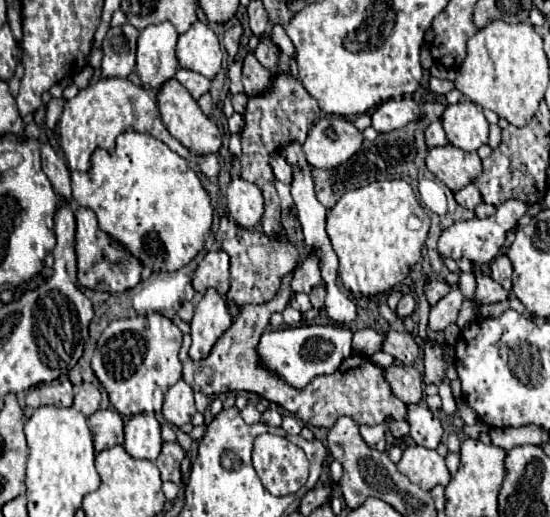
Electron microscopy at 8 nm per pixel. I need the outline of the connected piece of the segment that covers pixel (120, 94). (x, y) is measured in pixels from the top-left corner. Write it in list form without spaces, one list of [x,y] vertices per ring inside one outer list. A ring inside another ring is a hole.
[[[119,77],[99,79],[99,81],[91,83],[87,89],[81,89],[77,93],[77,97],[69,99],[65,105],[65,111],[59,119],[59,135],[61,135],[59,145],[61,145],[61,151],[67,159],[69,169],[85,173],[91,167],[91,155],[95,149],[105,149],[105,151],[113,153],[115,139],[121,133],[129,133],[129,131],[141,131],[141,133],[153,135],[155,139],[161,139],[175,153],[179,153],[183,159],[193,159],[195,165],[211,181],[215,181],[215,177],[219,177],[221,165],[215,159],[215,155],[207,155],[207,157],[191,155],[175,137],[171,137],[171,133],[163,125],[161,115],[157,111],[157,103],[147,95],[147,91],[143,87],[133,85],[129,79],[119,79]]]

